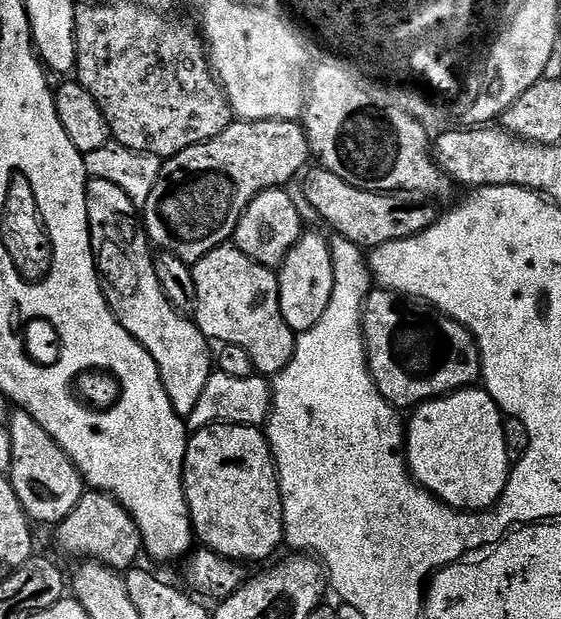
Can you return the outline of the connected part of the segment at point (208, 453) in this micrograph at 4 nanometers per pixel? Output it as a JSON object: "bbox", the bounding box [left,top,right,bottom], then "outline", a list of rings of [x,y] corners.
{"bbox":[185,423,285,563],"outline":[[[215,423],[212,427],[204,427],[202,431],[195,431],[190,434],[189,448],[185,454],[185,500],[189,506],[189,519],[193,522],[193,534],[199,540],[202,548],[214,551],[225,559],[234,561],[246,561],[257,563],[260,559],[272,560],[277,546],[282,546],[285,537],[285,522],[283,521],[283,501],[281,500],[281,486],[277,480],[277,467],[273,463],[273,451],[269,448],[269,440],[266,439],[264,430],[261,427],[244,427],[234,423]]]}

